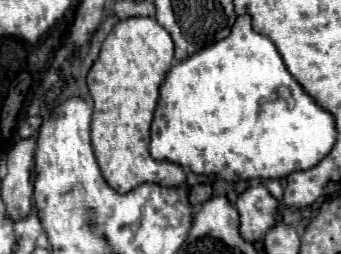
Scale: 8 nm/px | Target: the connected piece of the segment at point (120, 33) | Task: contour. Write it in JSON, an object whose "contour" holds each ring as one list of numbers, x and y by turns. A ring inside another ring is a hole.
{"contour":[[133,16,113,26,101,46,99,58,87,74,87,86,93,98,91,142,95,158,109,186,121,194,145,182,159,182,161,186,185,184,181,166,167,160,157,162,149,154,149,126,159,102,159,88,171,66,173,40,169,32,155,18]]}

